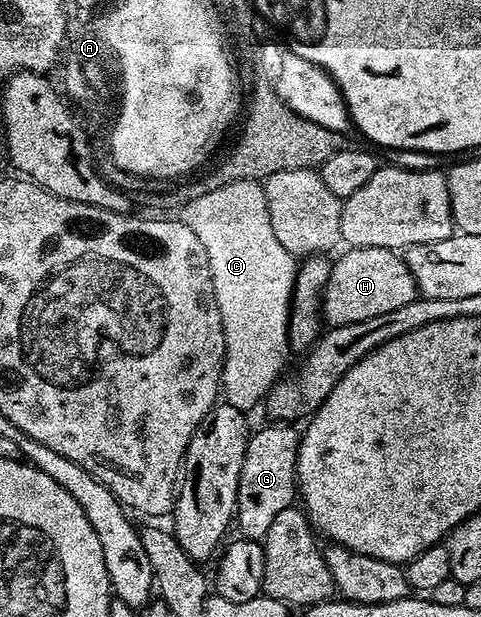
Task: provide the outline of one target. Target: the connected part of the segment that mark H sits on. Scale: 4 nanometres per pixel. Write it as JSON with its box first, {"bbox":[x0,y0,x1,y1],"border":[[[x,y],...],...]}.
{"bbox":[320,247,417,326],"border":[[[348,247],[343,251],[345,253],[340,258],[332,261],[332,270],[326,279],[326,287],[320,298],[320,312],[329,326],[362,323],[362,319],[374,319],[374,315],[386,315],[386,311],[395,311],[417,297],[416,284],[397,250],[382,247],[361,249]]]}

